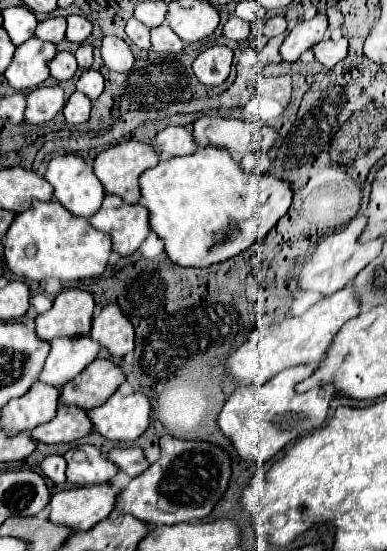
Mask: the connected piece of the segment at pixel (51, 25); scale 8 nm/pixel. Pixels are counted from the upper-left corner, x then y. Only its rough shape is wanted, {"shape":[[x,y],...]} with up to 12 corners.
{"shape":[[52,17],[38,23],[36,37],[60,43],[66,37],[66,19]]}

